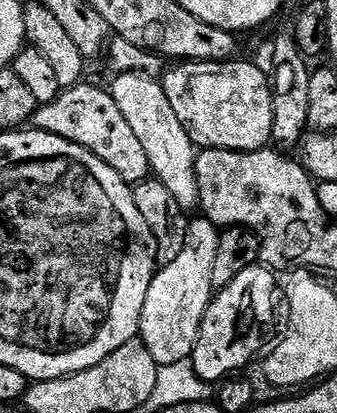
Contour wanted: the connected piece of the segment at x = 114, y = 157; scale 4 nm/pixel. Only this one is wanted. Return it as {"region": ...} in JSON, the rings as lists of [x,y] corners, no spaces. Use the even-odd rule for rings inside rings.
{"region":[[[81,81],[75,87],[61,90],[54,101],[39,104],[30,123],[37,131],[61,135],[66,141],[86,148],[94,153],[94,157],[106,161],[106,165],[130,185],[143,183],[149,178],[152,170],[150,157],[146,157],[146,149],[142,149],[134,129],[130,129],[130,121],[122,117],[122,109],[118,109],[111,90],[104,88],[103,91],[100,87],[91,87],[88,81]]]}

